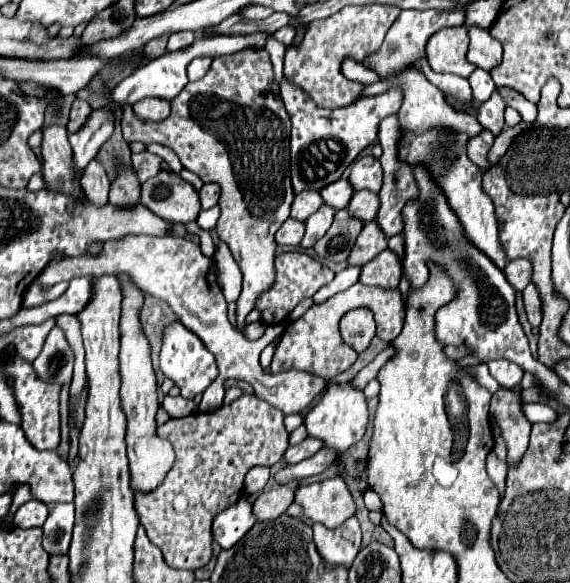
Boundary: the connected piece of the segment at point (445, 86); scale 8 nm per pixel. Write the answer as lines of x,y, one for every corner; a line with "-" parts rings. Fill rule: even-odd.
426,59
420,61
420,69
422,69
422,73
426,75
426,79
428,79
432,85
440,87
440,91
450,93
450,95
454,95
456,99
460,99
460,101
464,101
464,103
472,101
472,91
470,91
468,79
458,77
458,75
440,75
440,73
434,73
434,71
430,69
430,65
428,65

